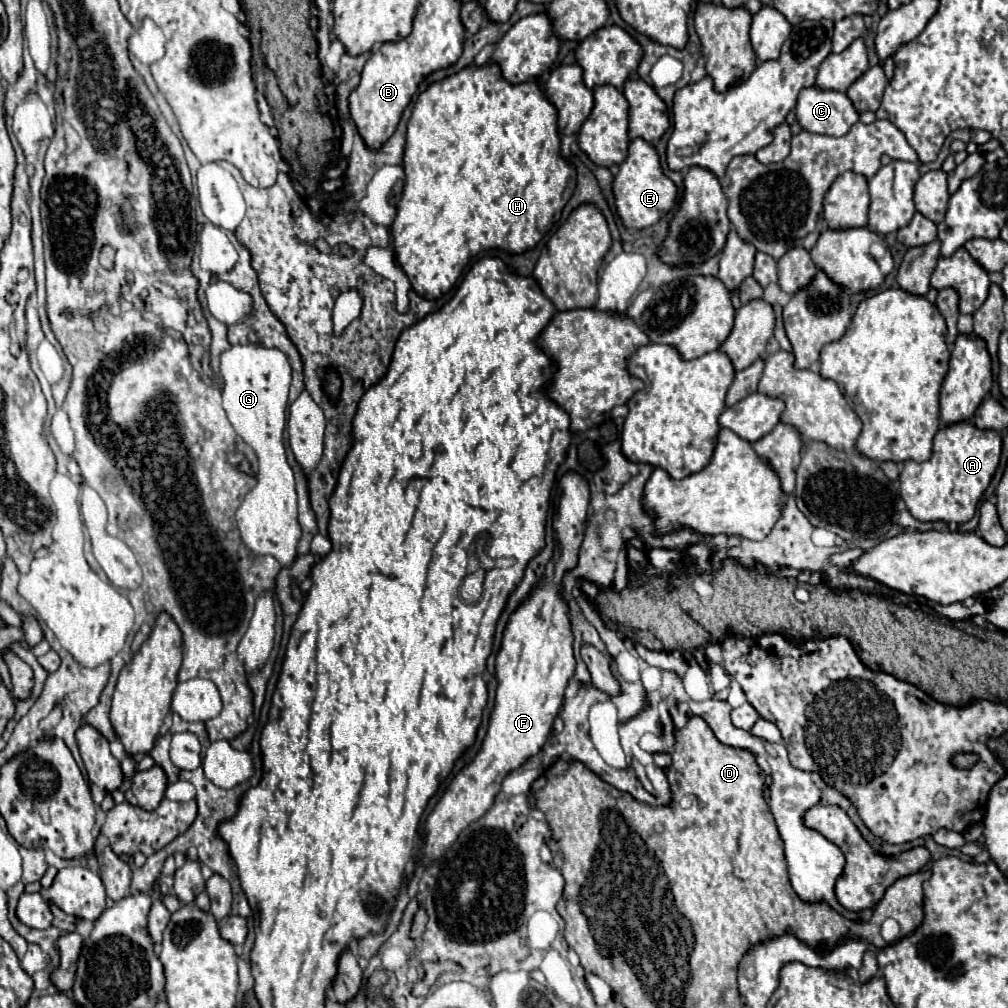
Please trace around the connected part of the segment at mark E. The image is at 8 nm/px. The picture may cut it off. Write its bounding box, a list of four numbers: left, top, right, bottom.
[612,138,676,230]

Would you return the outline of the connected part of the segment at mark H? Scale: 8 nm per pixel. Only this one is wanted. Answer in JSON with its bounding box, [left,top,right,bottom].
[390,64,576,300]

